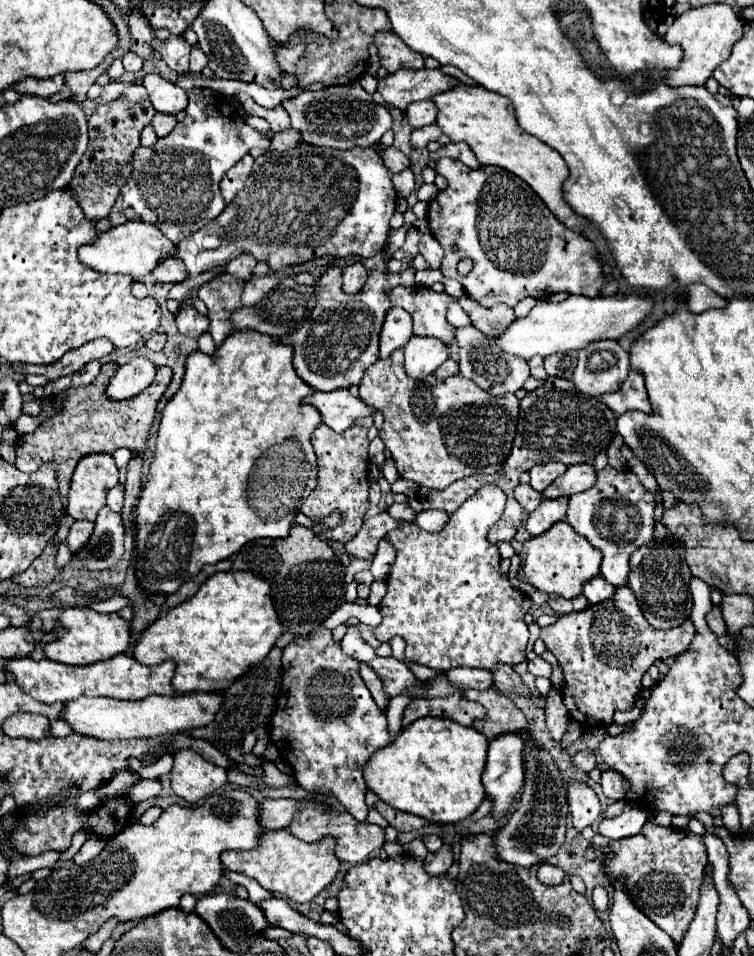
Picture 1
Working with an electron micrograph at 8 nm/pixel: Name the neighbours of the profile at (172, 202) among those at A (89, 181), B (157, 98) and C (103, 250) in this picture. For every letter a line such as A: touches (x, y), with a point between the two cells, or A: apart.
A: touches (131, 169)
B: touches (188, 100)
C: touches (157, 227)

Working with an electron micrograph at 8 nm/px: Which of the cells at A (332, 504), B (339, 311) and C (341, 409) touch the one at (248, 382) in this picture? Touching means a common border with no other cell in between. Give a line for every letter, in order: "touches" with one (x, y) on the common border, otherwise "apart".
A: touches (316, 466)
B: touches (294, 367)
C: touches (314, 406)

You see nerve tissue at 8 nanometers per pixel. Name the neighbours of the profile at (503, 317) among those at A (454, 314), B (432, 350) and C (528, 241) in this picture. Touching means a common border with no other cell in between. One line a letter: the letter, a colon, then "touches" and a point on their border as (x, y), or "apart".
A: touches (464, 311)
B: apart
C: touches (488, 307)

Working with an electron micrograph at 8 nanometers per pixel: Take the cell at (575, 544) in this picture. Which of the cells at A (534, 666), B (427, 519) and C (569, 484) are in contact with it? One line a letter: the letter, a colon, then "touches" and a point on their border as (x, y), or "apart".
A: apart
B: apart
C: apart

